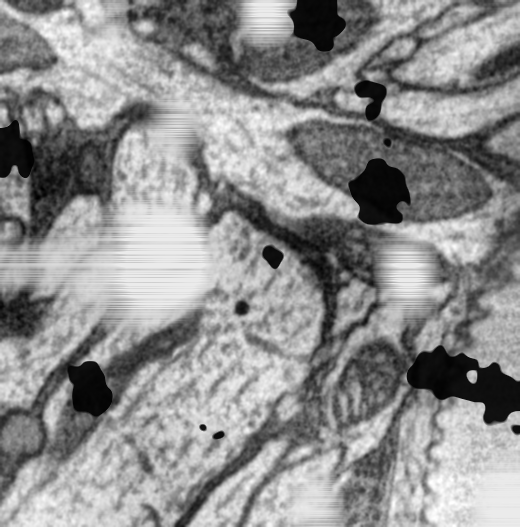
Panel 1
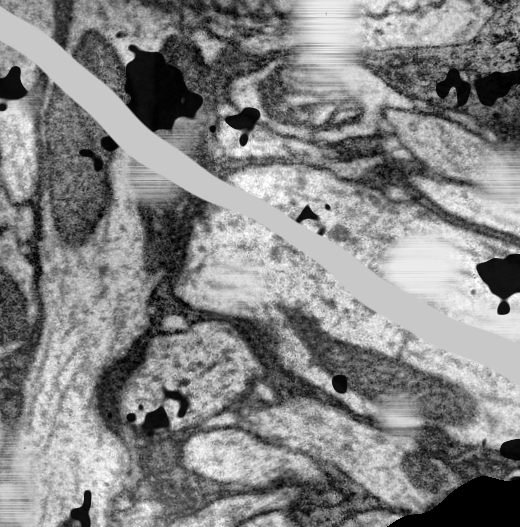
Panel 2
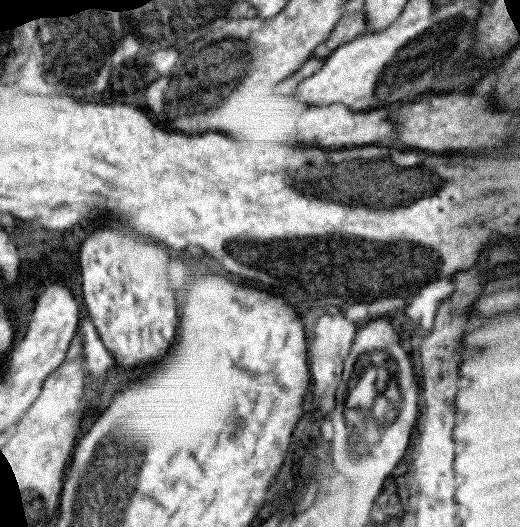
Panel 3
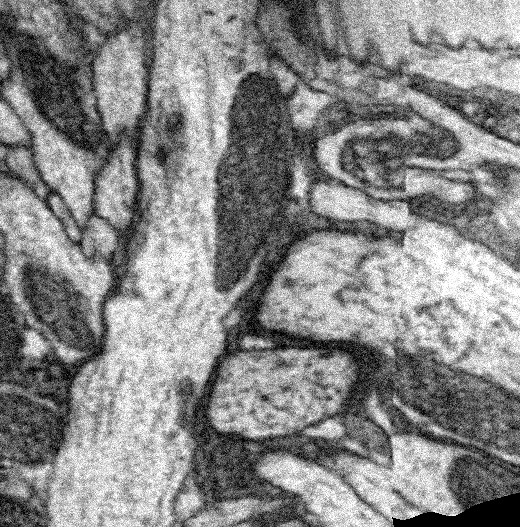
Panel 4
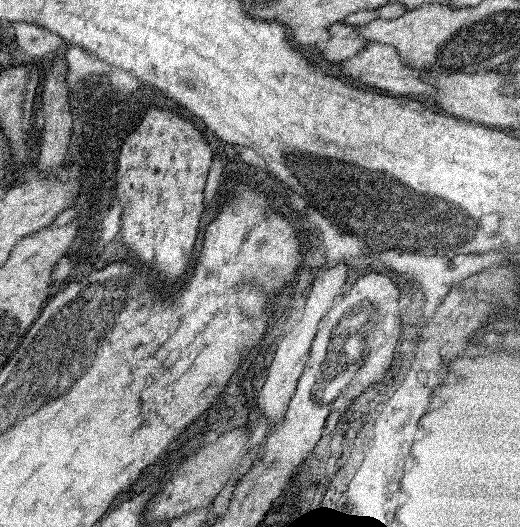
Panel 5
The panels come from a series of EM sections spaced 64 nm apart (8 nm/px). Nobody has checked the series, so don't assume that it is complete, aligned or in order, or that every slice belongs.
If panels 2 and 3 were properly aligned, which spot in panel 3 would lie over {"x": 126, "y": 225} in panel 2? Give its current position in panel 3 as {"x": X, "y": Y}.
{"x": 277, "y": 224}

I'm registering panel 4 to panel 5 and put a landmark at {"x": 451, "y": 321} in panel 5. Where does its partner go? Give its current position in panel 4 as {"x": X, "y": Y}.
{"x": 347, "y": 75}

